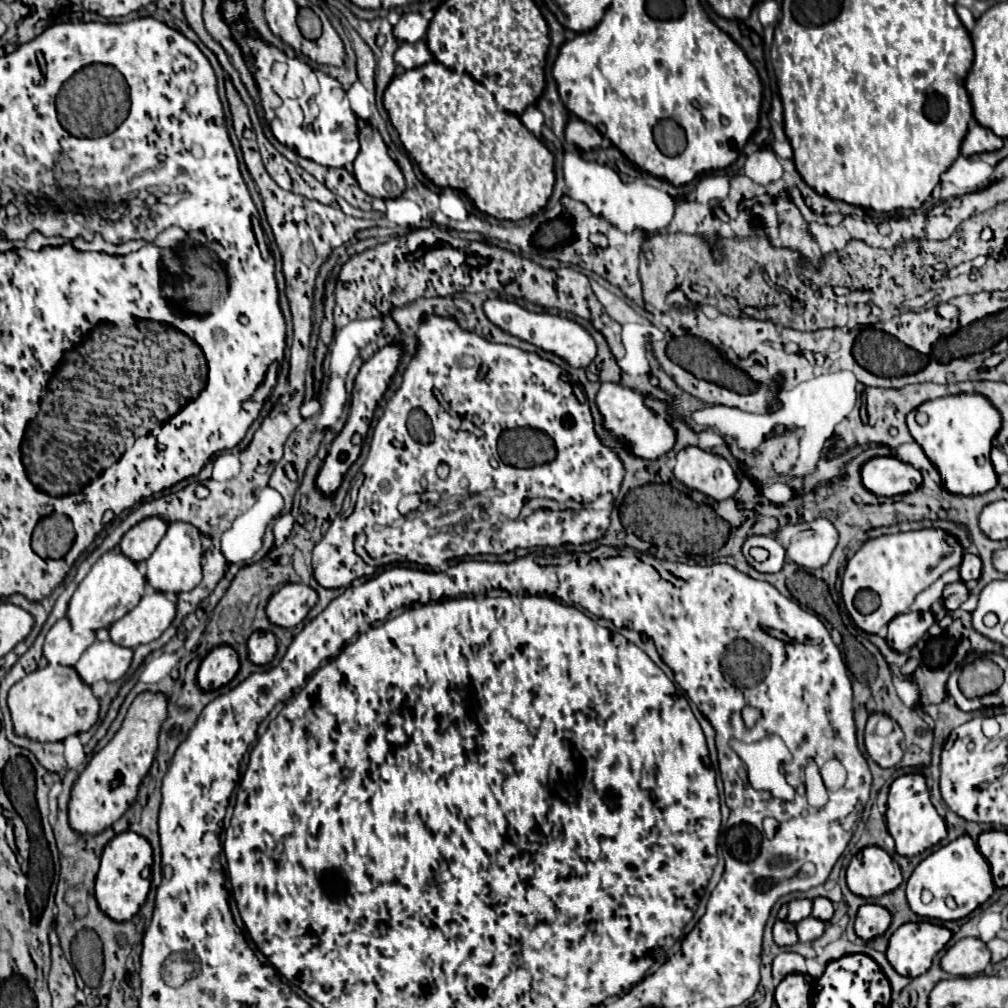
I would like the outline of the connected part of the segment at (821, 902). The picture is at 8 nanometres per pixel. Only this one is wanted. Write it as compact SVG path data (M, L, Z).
M815 898L813 900L813 914L811 914L813 918L829 922L833 918L833 912L835 912L835 908L833 908L831 900L827 900L827 898Z

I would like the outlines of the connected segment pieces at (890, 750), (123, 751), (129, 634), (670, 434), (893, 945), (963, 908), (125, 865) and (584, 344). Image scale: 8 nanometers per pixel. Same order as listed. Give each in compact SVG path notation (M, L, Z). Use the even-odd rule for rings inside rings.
M871 714L865 728L865 748L867 754L881 766L881 768L893 768L903 758L903 730L897 722L891 720L891 732L889 734L877 734L877 722L883 720L883 714Z
M141 692L117 730L117 734L109 740L105 748L101 748L85 766L85 770L77 776L71 798L69 798L69 826L79 834L101 834L113 822L117 822L127 808L135 802L139 784L147 776L155 754L157 740L161 732L161 724L167 718L167 696L163 692Z
M151 590L131 612L109 628L109 636L115 644L133 650L139 644L157 640L173 622L175 612L175 604L165 594Z
M603 382L601 390L597 394L597 410L603 416L603 428L611 434L611 436L619 436L629 448L633 456L639 456L643 460L657 460L663 454L667 454L673 444L675 444L675 430L661 420L657 414L653 414L645 402L643 396L637 394L631 388L623 388L619 384L611 384L611 382Z
M907 922L899 926L887 944L887 960L909 978L929 970L933 956L949 942L951 930L933 922Z
M959 836L947 846L941 846L939 850L931 852L921 864L913 870L911 878L907 880L907 900L915 914L925 918L937 918L937 920L959 920L971 914L977 906L981 906L995 890L991 868L985 860L985 856L979 852L977 842L971 836ZM931 892L931 902L923 902L921 894ZM951 896L955 900L955 908L947 908L945 900Z
M135 832L117 834L103 850L101 868L95 880L95 898L99 902L99 908L117 922L131 920L147 898L149 880L141 878L141 870L151 864L153 864L153 850L143 836Z
M499 298L485 302L485 314L495 326L505 330L507 334L511 334L519 340L525 340L529 344L535 344L541 350L563 358L573 368L587 368L595 358L595 350L597 350L595 340L577 322L573 322L569 318L561 318L561 316L553 316L553 314L535 314L535 312L521 308L515 302L507 302L507 300L499 300Z

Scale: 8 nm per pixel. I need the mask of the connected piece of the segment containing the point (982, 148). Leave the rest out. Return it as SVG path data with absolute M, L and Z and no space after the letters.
M971 122L969 132L967 132L963 146L961 146L961 154L969 158L969 156L975 156L981 152L999 150L1001 146L1003 146L1003 140L999 136L995 136L991 130L979 126L977 122Z

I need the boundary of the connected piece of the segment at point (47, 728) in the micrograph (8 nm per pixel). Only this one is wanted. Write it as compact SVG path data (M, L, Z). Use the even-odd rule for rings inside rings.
M47 664L13 684L7 702L15 734L31 740L61 742L71 734L89 730L99 720L99 700L93 696L91 688L83 684L75 668L59 664Z

